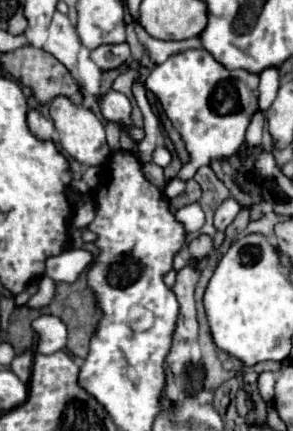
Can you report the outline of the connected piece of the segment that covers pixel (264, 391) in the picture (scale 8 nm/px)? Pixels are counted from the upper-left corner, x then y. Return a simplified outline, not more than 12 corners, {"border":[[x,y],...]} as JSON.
{"border":[[260,373],[258,391],[264,401],[274,399],[276,375]]}

